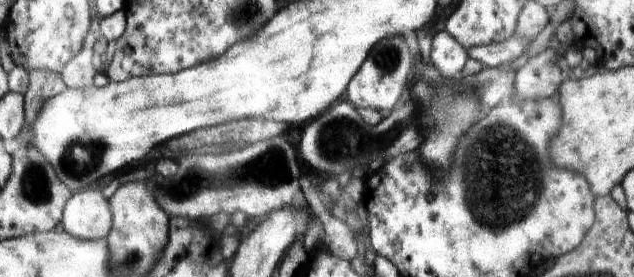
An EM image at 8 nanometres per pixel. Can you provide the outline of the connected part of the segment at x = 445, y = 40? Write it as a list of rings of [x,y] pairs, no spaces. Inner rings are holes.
[[[439,31],[433,37],[429,61],[429,65],[437,67],[443,77],[457,77],[457,73],[463,69],[463,63],[467,61],[467,55],[463,51],[463,45],[453,39],[453,35],[449,35],[447,31]]]

